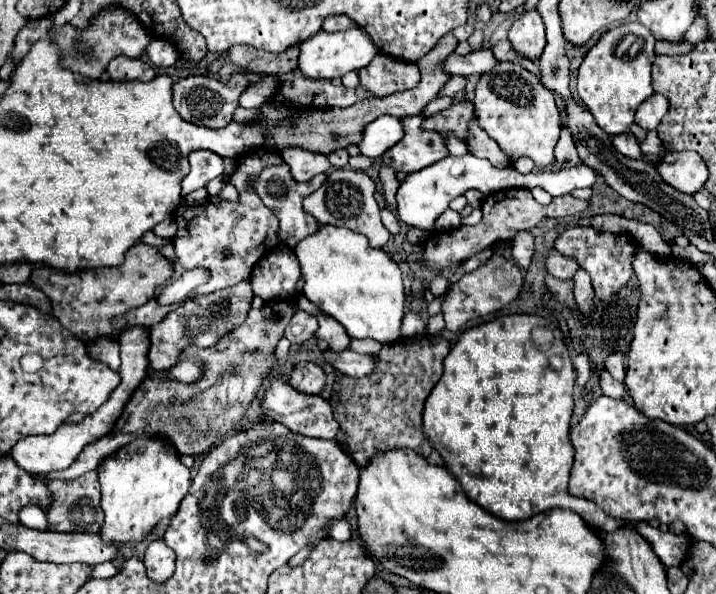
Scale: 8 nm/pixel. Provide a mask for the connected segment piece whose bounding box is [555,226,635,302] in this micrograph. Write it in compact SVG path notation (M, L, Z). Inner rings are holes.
M577 226L577 228L567 228L555 242L557 252L565 254L565 256L573 256L579 260L579 266L585 268L593 280L593 288L595 288L595 296L601 302L609 302L621 286L625 286L633 274L633 248L635 242L625 236L625 234L611 234L611 232L595 232L591 226Z

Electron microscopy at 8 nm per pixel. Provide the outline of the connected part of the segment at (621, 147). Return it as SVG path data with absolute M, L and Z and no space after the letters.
M625 132L625 134L619 134L619 136L613 136L613 146L627 158L641 158L641 148L639 148L639 142L633 134Z

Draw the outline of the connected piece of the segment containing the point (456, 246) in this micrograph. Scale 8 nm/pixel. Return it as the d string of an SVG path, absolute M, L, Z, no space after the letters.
M511 188L511 190L491 194L483 202L483 218L479 224L461 226L445 234L435 234L433 240L425 242L427 266L435 272L441 272L443 268L449 268L453 262L461 262L489 248L493 242L501 242L501 240L505 242L505 240L511 240L519 230L531 230L533 226L541 222L541 218L547 218L547 208L537 204L537 200L525 188Z

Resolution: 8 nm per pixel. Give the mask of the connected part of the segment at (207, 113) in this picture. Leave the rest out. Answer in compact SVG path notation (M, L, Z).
M233 72L229 76L229 80L221 82L215 78L209 78L205 74L191 74L191 76L183 76L181 80L177 80L173 84L173 106L175 110L181 114L183 120L199 124L199 126L207 126L207 128L223 128L231 122L235 108L239 106L239 96L245 88L251 86L249 80L249 72Z

